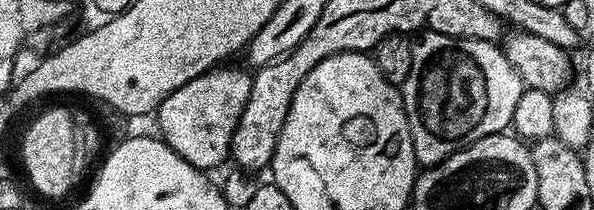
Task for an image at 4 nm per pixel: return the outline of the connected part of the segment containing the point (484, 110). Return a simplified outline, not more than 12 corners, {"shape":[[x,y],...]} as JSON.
{"shape":[[428,30],[403,99],[418,165],[512,125],[496,43]]}

